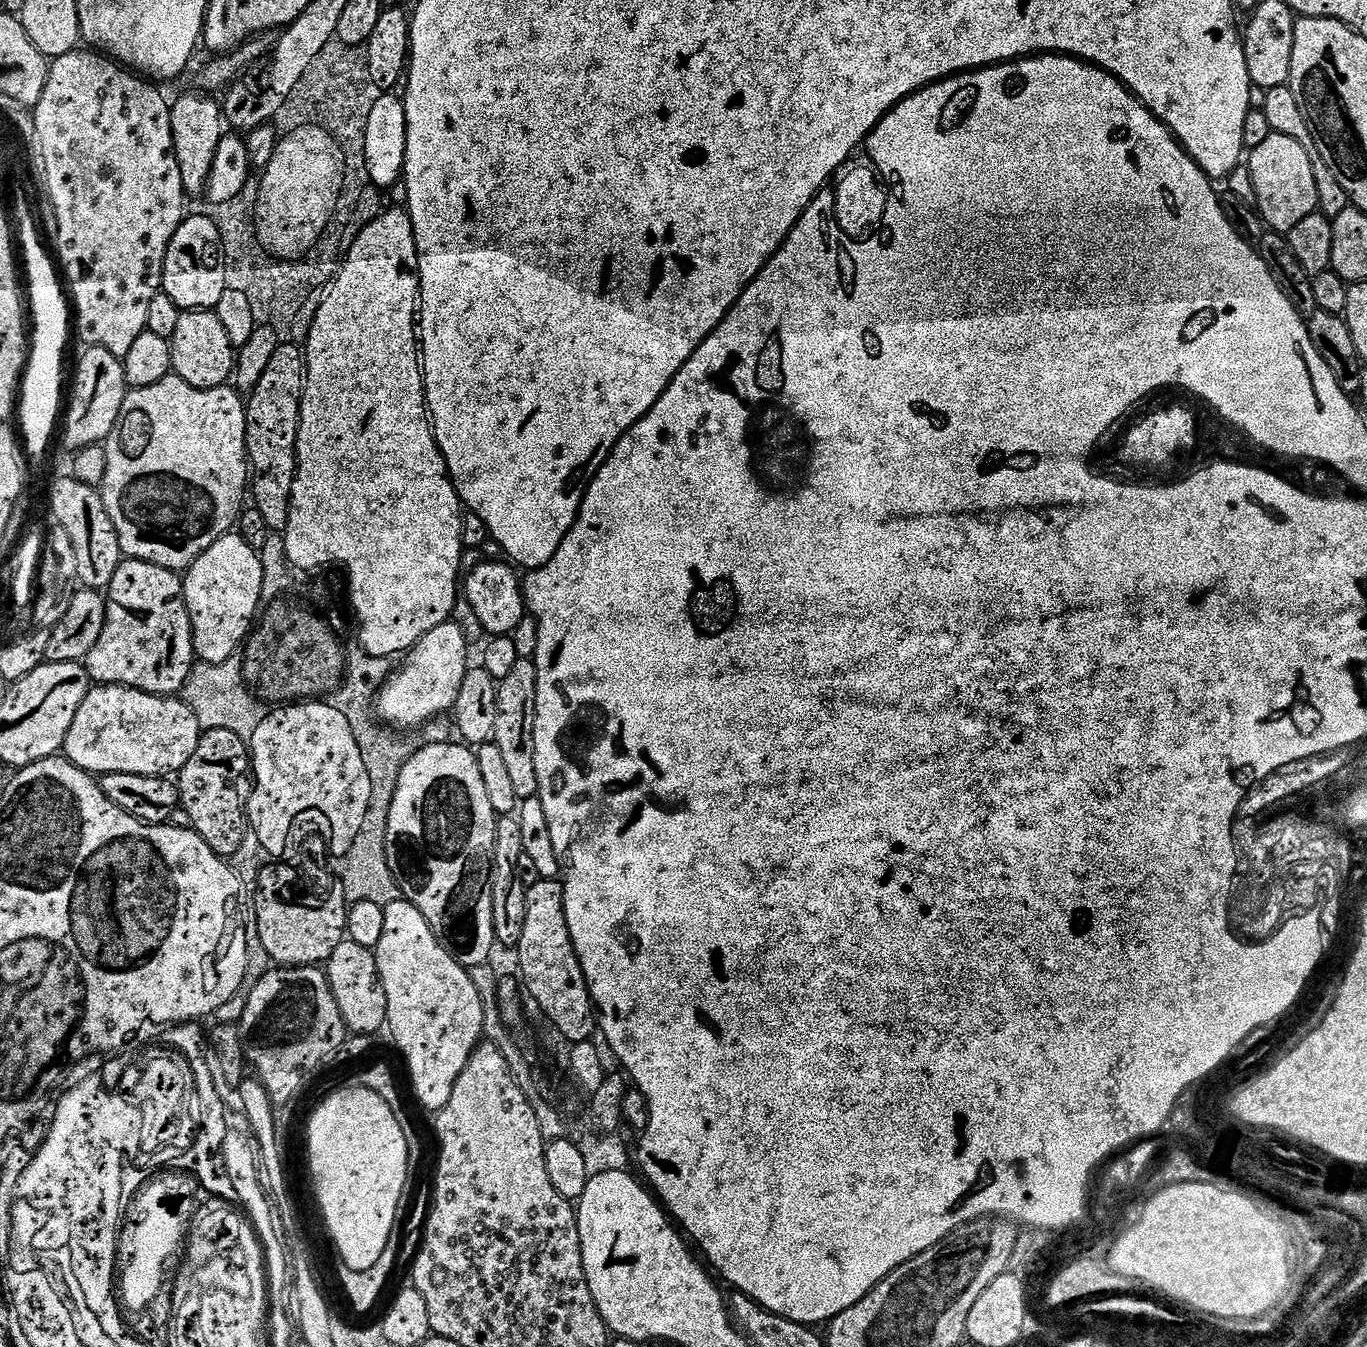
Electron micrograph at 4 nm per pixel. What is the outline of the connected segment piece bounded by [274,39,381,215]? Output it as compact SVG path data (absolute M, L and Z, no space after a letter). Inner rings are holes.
M337 39L330 41L310 62L310 70L302 74L302 82L294 86L294 94L286 98L282 110L277 114L274 127L278 136L294 134L294 128L322 128L323 134L338 136L332 140L340 153L340 184L334 206L351 215L358 203L358 196L369 183L366 170L366 141L364 140L364 123L373 100L381 93L371 81L370 70L365 60L365 53L359 47L341 44Z

